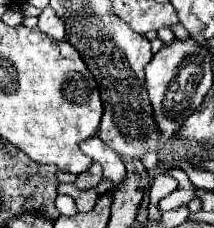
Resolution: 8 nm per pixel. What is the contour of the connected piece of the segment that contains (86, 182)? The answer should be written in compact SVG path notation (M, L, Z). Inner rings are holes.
M93 162L93 166L87 170L87 172L81 172L77 174L77 180L75 180L75 186L77 188L95 188L99 182L103 180L103 174L101 174L101 166L97 162Z

